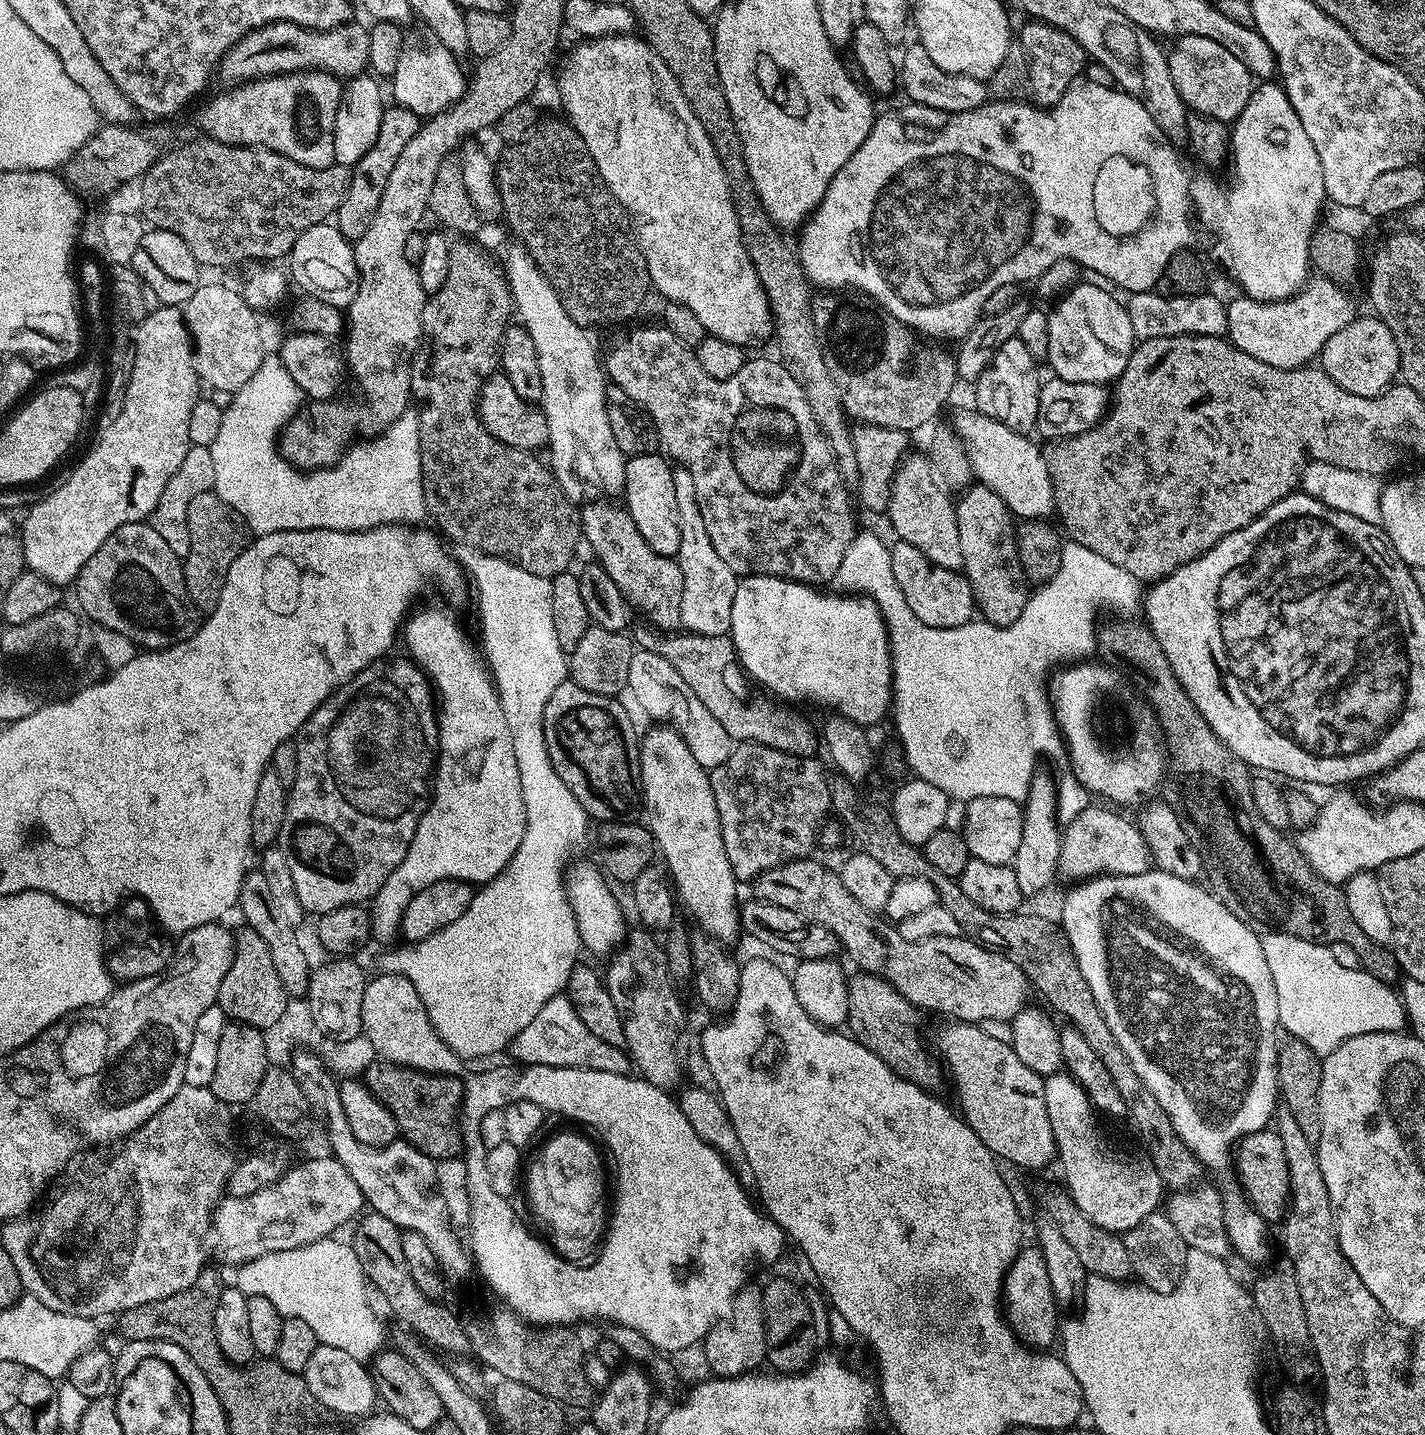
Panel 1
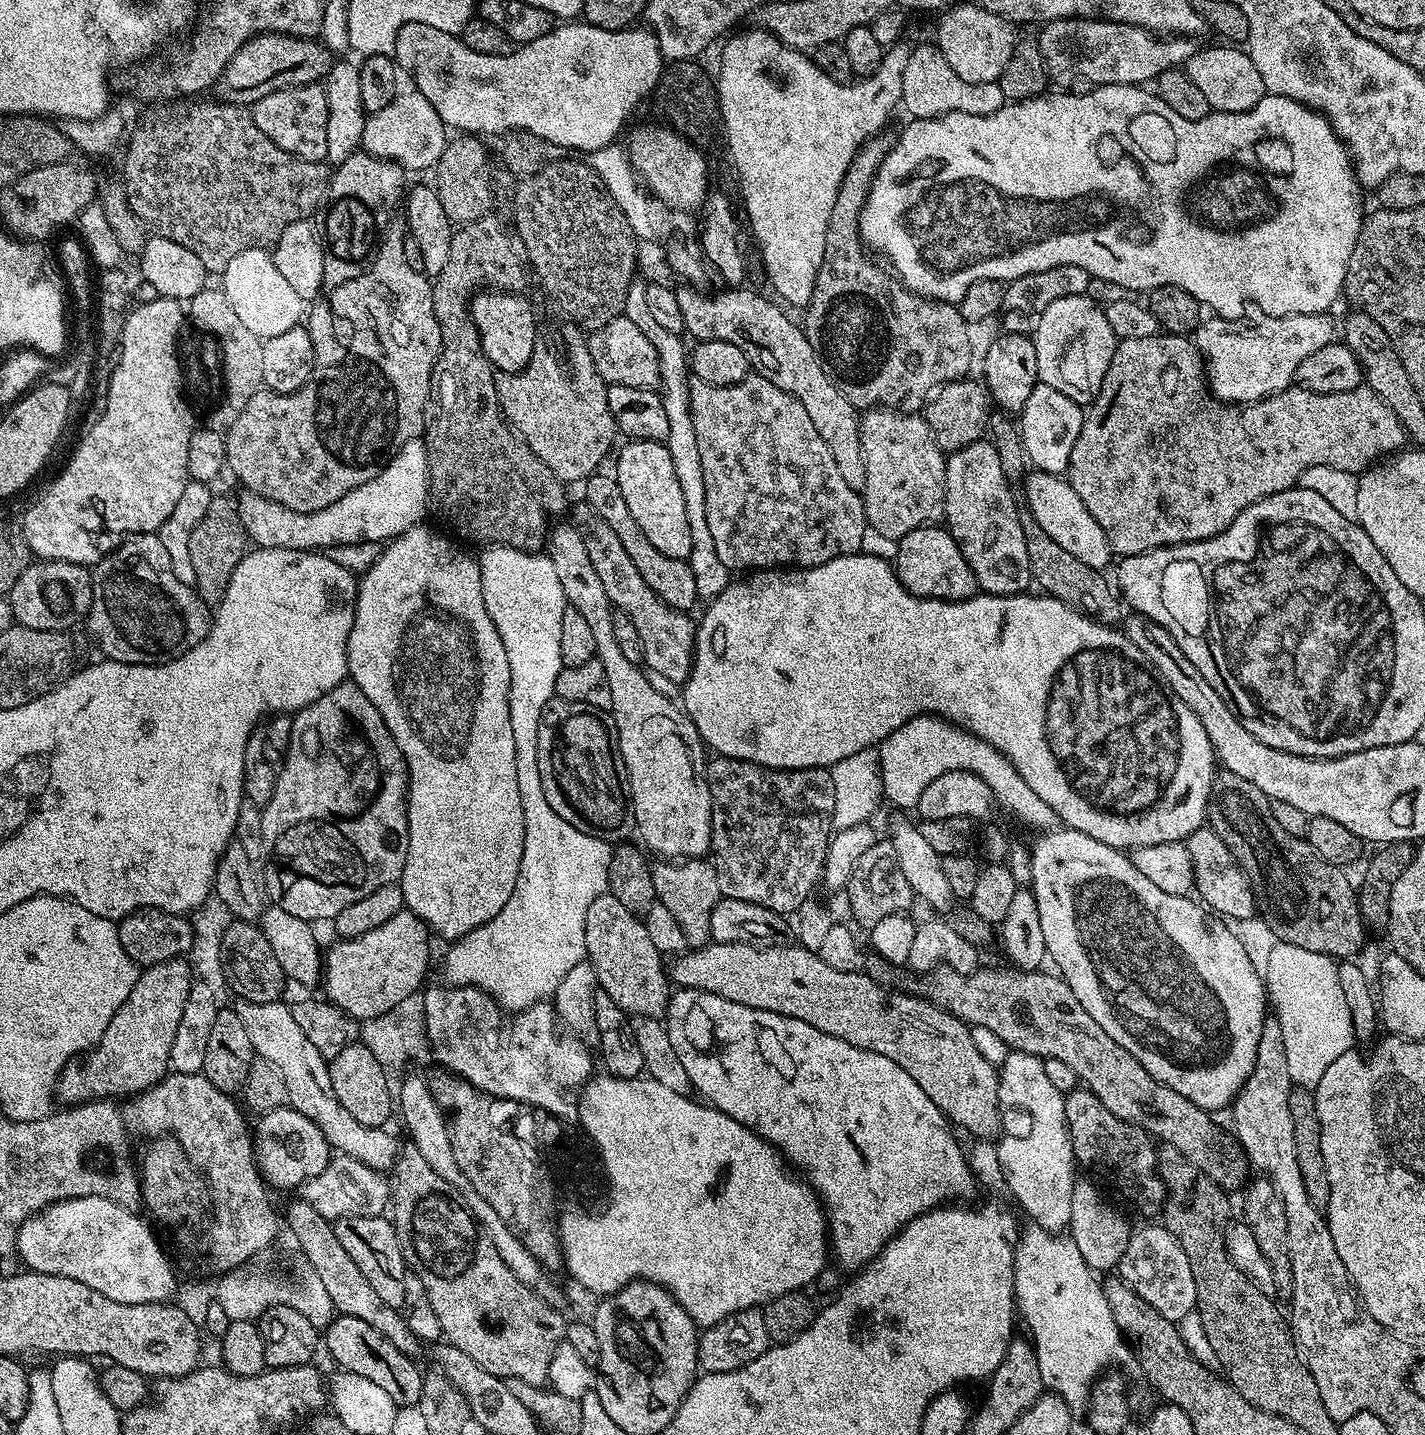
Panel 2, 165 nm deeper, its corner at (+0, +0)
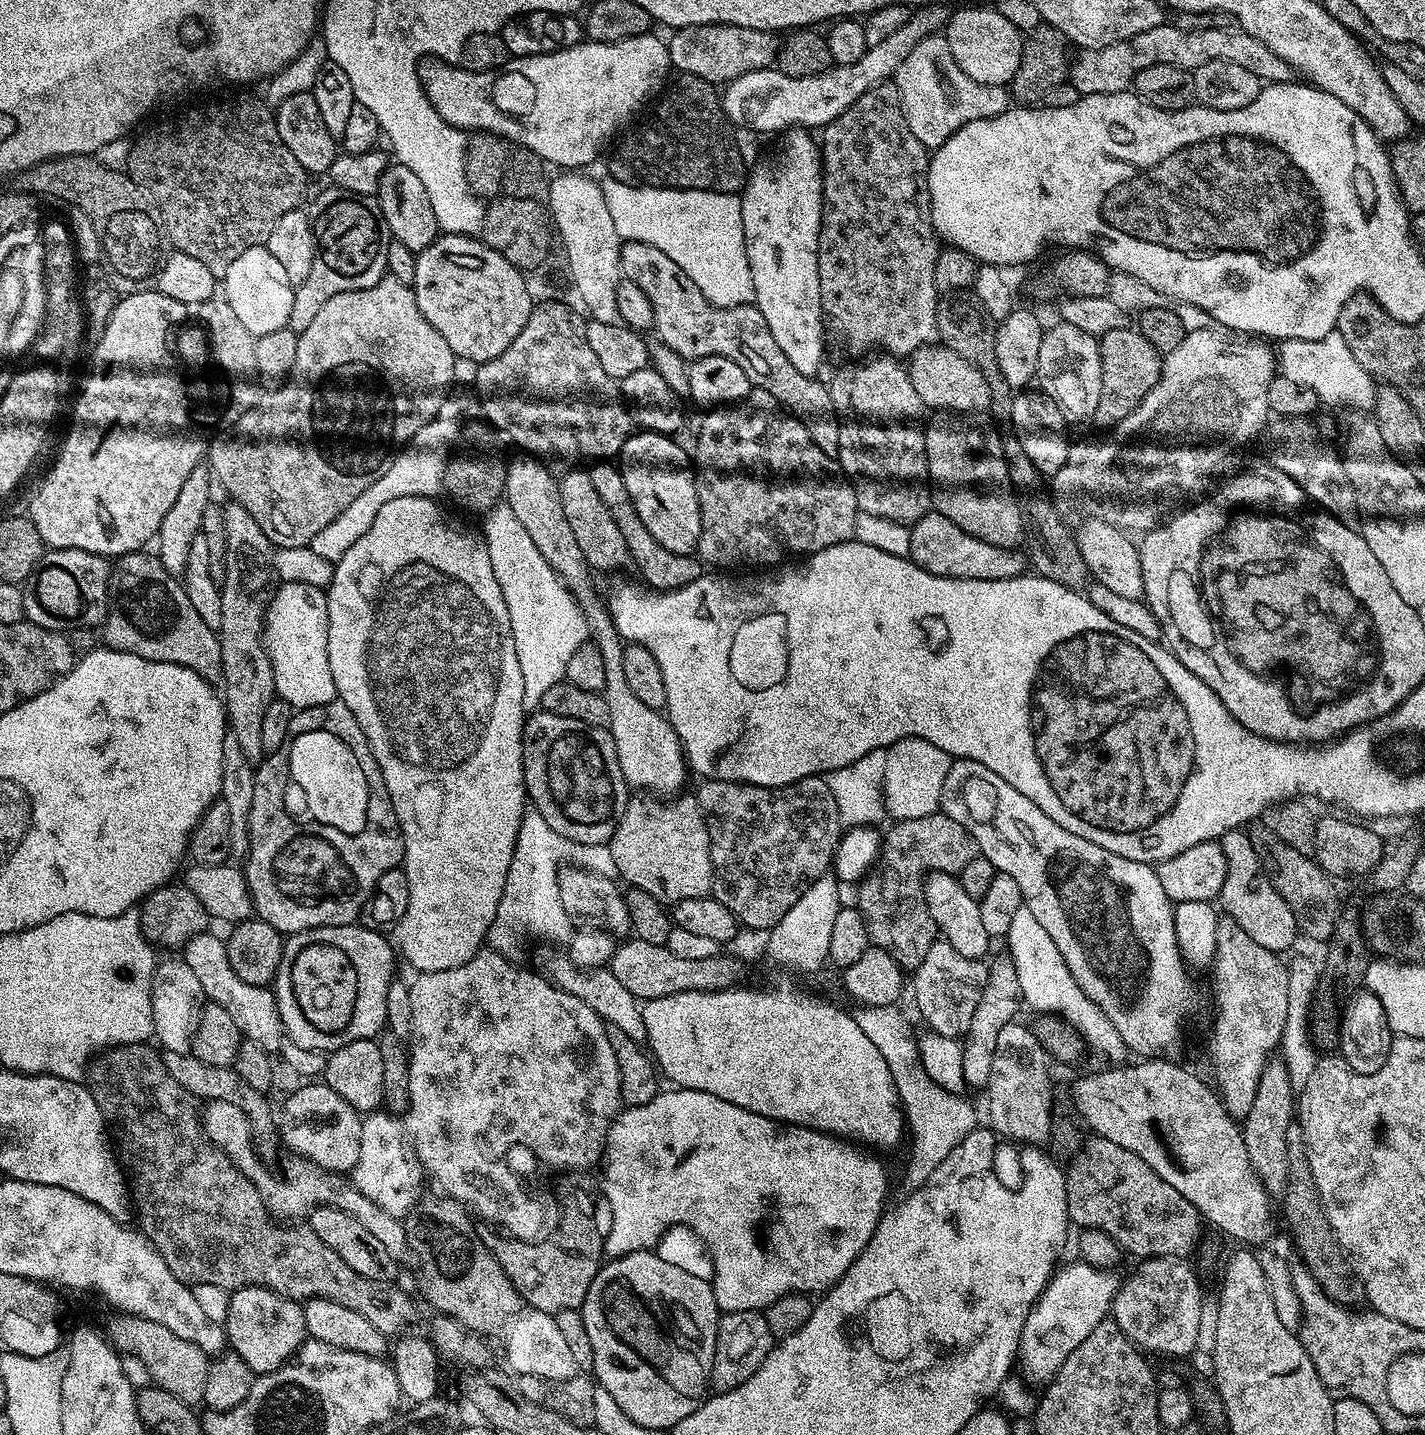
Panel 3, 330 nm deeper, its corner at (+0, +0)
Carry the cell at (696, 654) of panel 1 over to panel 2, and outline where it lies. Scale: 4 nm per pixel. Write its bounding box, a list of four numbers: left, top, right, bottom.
[571,502,697,686]

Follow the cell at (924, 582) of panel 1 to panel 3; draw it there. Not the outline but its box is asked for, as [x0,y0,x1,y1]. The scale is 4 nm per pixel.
[910,510,1026,580]

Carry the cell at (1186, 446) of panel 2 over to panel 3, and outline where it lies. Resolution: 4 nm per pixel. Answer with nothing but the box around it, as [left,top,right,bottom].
[1090,326,1162,430]

